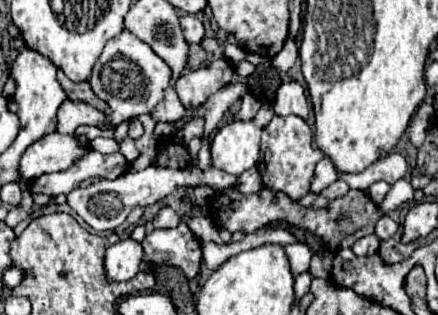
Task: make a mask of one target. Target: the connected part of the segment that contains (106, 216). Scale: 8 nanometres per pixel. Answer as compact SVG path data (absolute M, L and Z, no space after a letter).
M148 166L146 170L140 172L126 172L116 180L100 180L94 182L86 188L78 188L72 190L68 194L68 204L76 210L78 216L82 216L94 230L98 232L108 232L118 228L126 216L130 214L130 210L134 206L150 206L158 200L164 200L176 186L210 186L210 188L232 188L236 186L238 176L232 174L224 174L222 170L216 170L214 166L200 170L196 166L188 166L188 170L164 170L160 166Z

